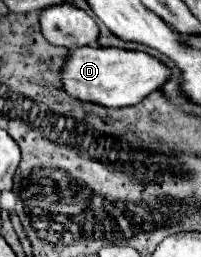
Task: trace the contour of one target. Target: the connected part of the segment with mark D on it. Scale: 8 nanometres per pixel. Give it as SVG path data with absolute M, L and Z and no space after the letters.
M78 47L70 53L62 71L62 87L80 101L92 101L106 107L126 107L144 101L150 93L158 91L172 71L144 51L126 51L118 47Z

